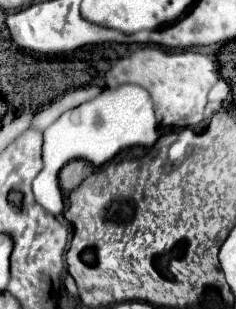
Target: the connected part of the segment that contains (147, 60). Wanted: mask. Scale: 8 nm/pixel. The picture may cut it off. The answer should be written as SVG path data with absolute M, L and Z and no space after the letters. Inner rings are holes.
M140 48L132 56L118 60L106 72L106 86L116 88L120 84L138 84L146 88L154 100L156 118L168 128L190 128L204 120L204 108L208 104L210 88L220 80L218 64L200 52L164 52L160 48Z

